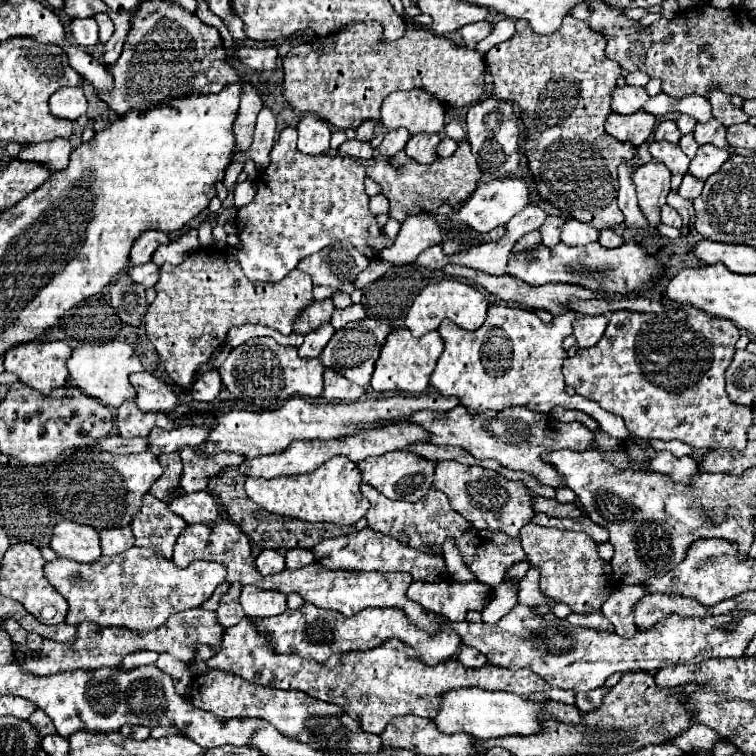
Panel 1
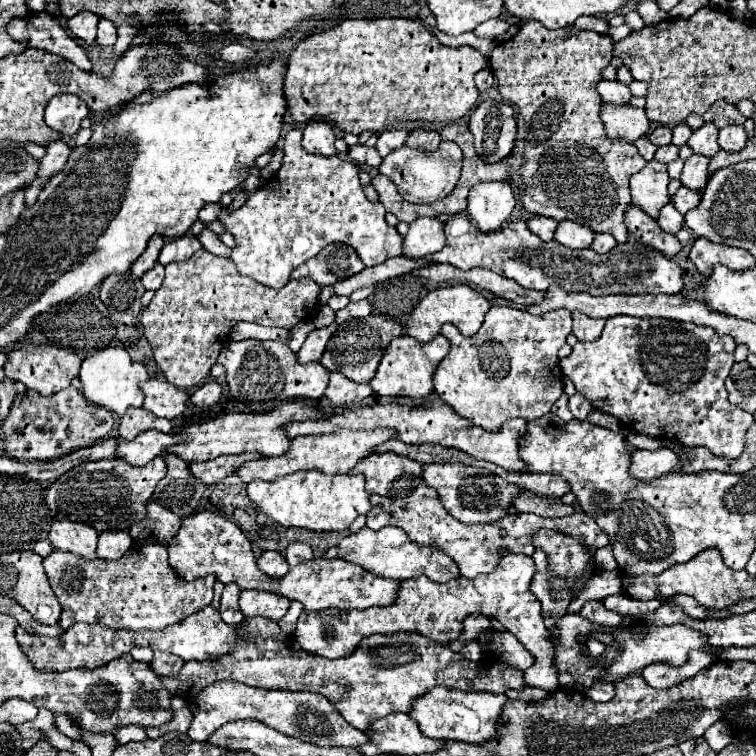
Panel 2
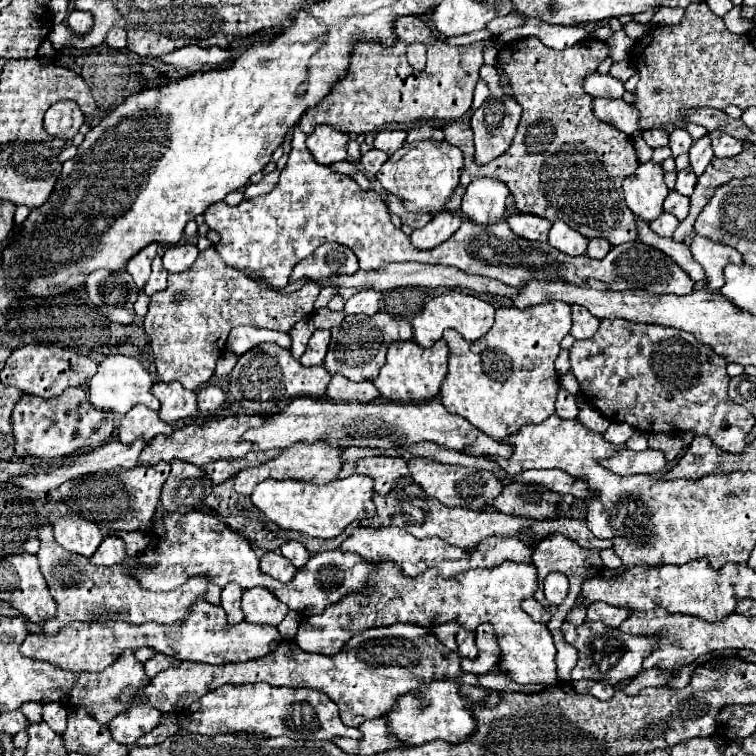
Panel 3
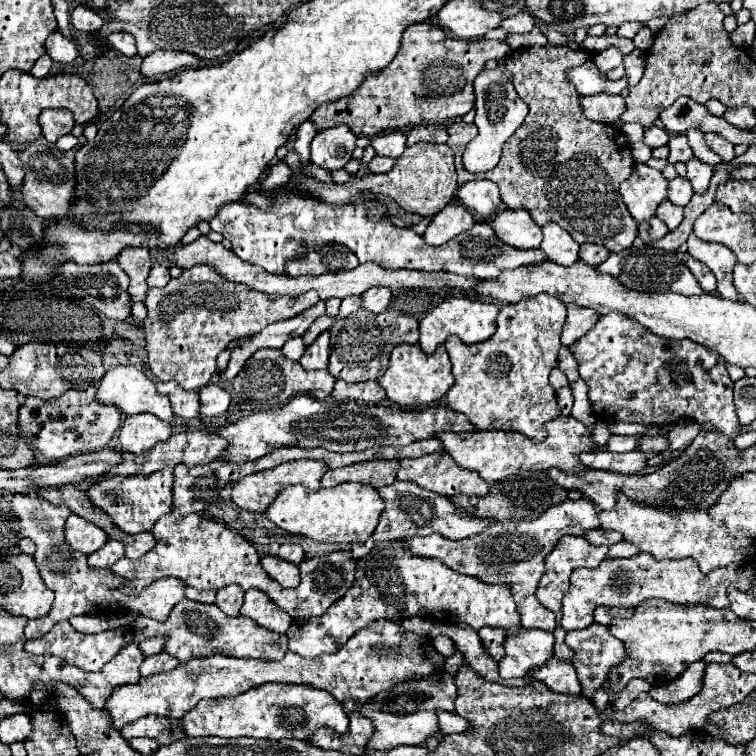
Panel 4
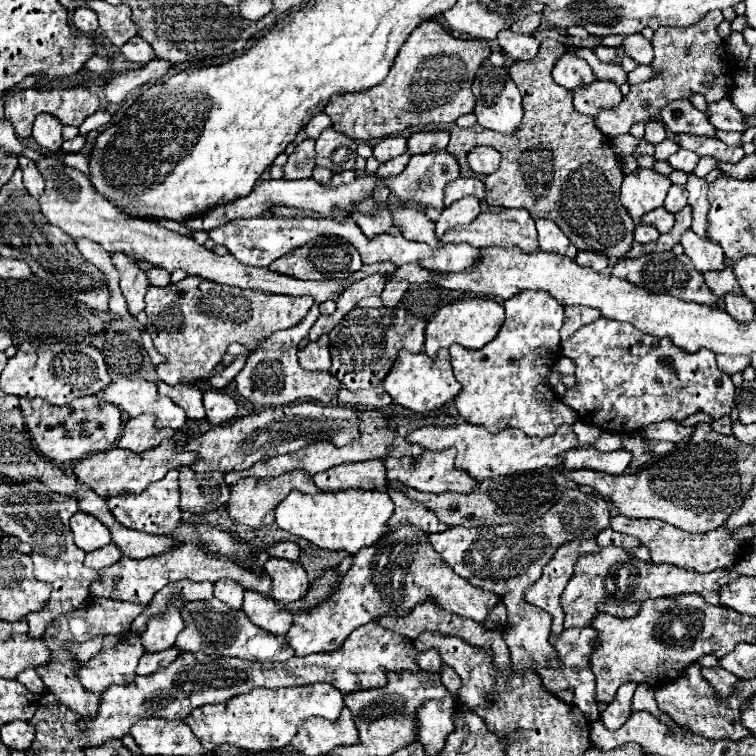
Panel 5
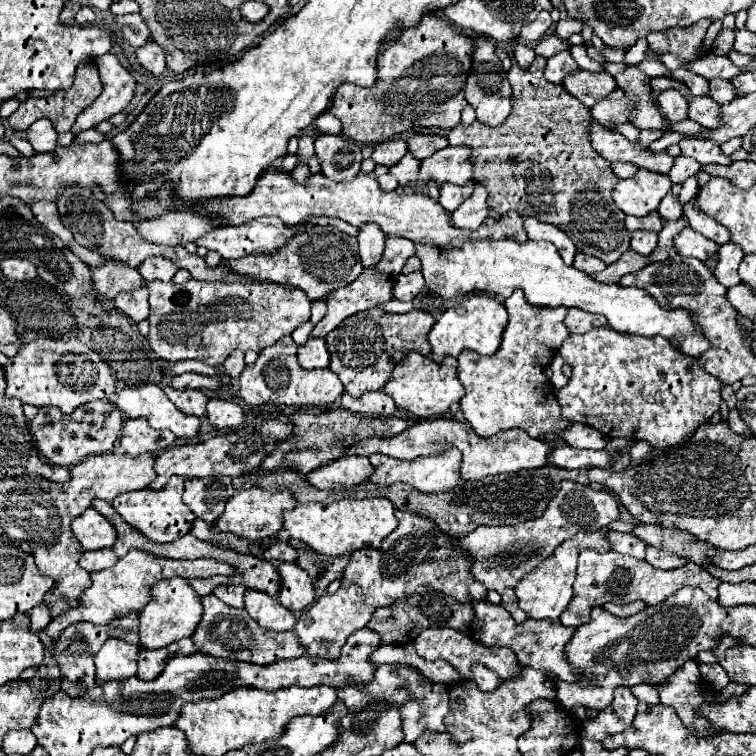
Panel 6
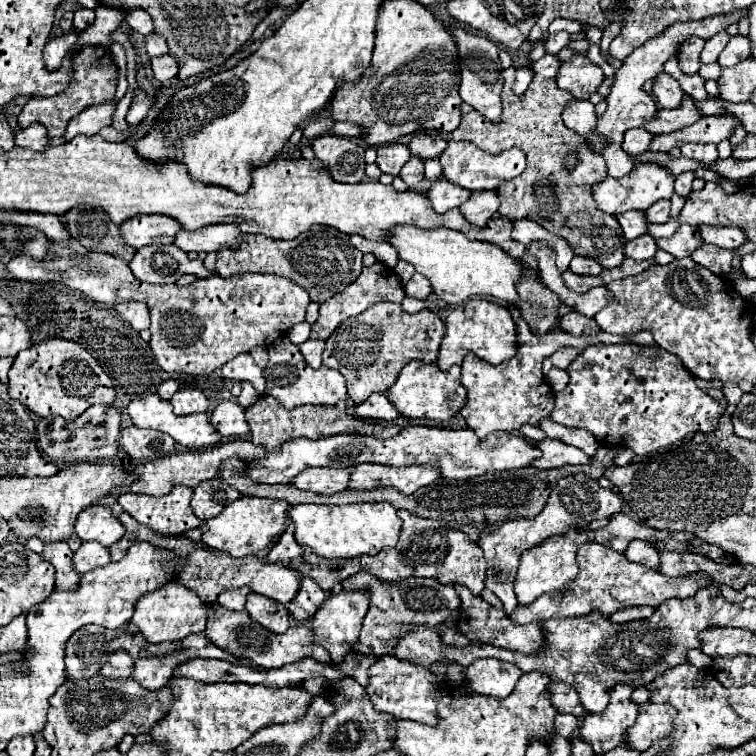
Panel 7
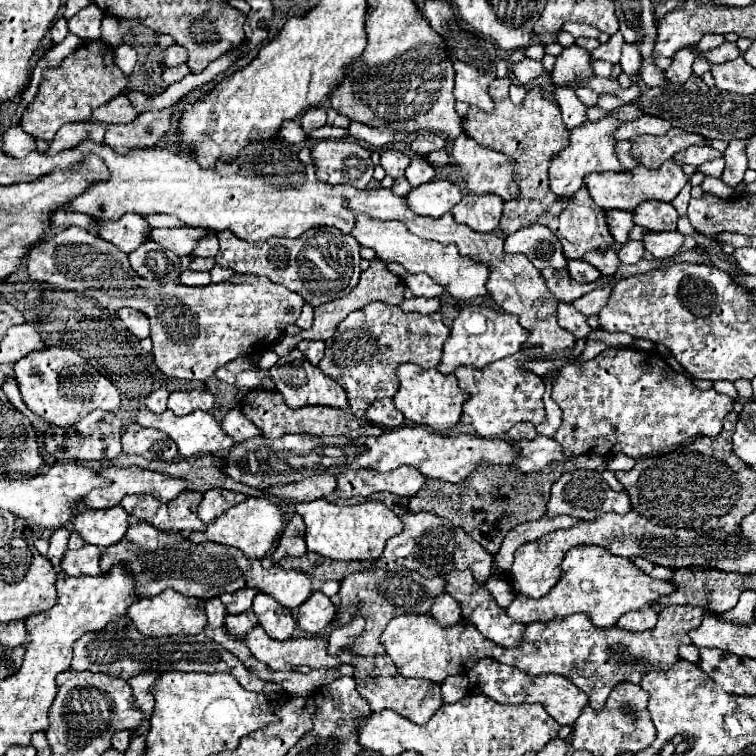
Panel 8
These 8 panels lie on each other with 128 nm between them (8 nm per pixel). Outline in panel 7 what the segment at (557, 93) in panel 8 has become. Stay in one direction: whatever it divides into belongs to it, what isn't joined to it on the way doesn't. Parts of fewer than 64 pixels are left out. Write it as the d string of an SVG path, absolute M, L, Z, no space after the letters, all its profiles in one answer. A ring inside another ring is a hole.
M572 98L570 104L564 108L562 112L562 118L564 118L564 124L578 132L584 140L592 142L592 146L600 152L602 146L606 144L606 140L602 136L598 136L594 132L594 126L596 126L596 112L594 112L594 106L588 102L588 100L578 100L578 98Z

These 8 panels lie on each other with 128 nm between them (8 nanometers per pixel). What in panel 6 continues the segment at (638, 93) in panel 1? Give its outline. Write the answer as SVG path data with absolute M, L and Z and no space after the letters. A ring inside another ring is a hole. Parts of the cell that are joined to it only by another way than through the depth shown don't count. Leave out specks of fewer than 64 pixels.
M562 50L562 52L558 52L556 56L552 56L552 58L546 62L544 78L546 78L548 82L560 84L566 74L572 74L572 72L576 72L576 70L580 70L580 68L576 66L576 62L574 62L574 58L570 56L570 52L568 52L568 50ZM679 68L671 72L671 78L687 84L693 96L709 95L709 81L702 76L698 76L684 68Z

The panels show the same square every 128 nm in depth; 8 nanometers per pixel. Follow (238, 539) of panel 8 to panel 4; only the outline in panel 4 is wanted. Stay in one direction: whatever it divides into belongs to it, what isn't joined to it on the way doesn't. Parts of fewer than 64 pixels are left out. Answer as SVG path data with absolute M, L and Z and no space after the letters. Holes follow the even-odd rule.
M292 460L286 464L280 464L276 468L258 472L258 474L250 474L242 480L238 480L236 484L232 484L232 502L240 508L244 508L246 512L256 512L256 514L266 514L266 508L270 504L270 500L274 500L274 496L278 496L278 492L282 492L282 488L290 486L290 484L302 484L310 490L320 490L320 478L322 474L328 470L328 466L320 460Z

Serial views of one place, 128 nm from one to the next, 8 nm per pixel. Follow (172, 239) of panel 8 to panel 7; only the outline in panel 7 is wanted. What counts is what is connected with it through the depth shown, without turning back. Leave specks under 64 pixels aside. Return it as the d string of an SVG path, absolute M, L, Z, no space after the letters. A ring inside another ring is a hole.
M212 224L200 230L182 230L174 238L174 244L182 252L218 252L222 246L236 248L242 240L242 232L234 224Z

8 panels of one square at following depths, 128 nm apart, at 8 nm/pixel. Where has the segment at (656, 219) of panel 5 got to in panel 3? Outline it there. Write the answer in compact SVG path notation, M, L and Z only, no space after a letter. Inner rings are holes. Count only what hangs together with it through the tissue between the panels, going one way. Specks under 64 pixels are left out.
M672 190L672 192L668 194L668 198L664 200L664 212L674 214L680 222L682 222L684 216L688 214L688 206L690 206L690 198L678 194L676 190Z

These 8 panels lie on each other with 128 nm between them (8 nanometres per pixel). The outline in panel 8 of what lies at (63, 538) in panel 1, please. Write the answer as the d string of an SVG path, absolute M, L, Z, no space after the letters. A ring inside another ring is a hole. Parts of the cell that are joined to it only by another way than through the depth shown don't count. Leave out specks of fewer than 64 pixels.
M122 506L86 510L74 518L74 530L90 544L106 548L120 542L128 530L128 514Z

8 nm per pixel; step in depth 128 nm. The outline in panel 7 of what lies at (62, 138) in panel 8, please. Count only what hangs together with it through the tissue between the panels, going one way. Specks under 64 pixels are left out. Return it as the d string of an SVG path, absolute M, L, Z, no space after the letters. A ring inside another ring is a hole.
M112 100L104 102L104 104L98 104L98 106L86 108L74 120L70 120L70 124L66 126L66 132L64 132L64 140L70 142L78 134L86 134L86 136L98 134L104 126L112 124L114 110L116 110L116 104Z

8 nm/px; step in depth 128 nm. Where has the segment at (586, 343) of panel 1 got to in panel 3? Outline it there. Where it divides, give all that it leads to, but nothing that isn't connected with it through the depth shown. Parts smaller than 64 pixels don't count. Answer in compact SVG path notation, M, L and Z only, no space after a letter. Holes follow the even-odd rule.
M572 306L572 330L570 330L570 334L576 340L592 338L598 330L598 324L600 324L600 320L594 318L590 312L586 312L586 308Z

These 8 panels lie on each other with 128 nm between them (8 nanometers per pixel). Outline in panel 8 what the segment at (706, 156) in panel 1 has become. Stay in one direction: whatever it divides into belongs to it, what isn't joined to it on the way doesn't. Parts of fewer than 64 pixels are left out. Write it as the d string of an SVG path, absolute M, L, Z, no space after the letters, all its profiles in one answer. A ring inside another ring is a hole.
M648 200L638 204L638 208L634 208L634 224L650 232L676 230L676 222L678 222L678 212L668 202Z

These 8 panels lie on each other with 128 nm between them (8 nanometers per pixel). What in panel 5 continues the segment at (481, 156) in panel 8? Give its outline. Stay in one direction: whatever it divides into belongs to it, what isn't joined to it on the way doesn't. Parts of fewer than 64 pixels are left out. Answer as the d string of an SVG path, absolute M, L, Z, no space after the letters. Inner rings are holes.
M438 150L438 152L412 156L406 170L396 178L386 178L386 184L390 192L402 202L418 202L422 206L434 206L436 210L444 210L444 188L458 176L460 176L460 166L454 160L454 156L450 156L450 152L446 150Z

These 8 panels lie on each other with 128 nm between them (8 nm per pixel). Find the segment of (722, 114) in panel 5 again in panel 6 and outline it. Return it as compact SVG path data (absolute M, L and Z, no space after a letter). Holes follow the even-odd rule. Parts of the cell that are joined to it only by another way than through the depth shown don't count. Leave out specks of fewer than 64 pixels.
M698 96L688 100L688 118L706 126L706 128L718 128L720 116L718 116L718 104L710 96Z

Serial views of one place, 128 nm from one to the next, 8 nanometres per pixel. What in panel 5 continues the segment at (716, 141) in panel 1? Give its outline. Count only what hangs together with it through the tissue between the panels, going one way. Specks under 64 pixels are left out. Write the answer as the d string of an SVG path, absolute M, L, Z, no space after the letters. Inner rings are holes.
M688 176L688 206L692 208L692 230L698 236L706 236L706 214L708 214L708 200L706 200L706 192L708 192L708 182L704 178L696 178L696 176Z

